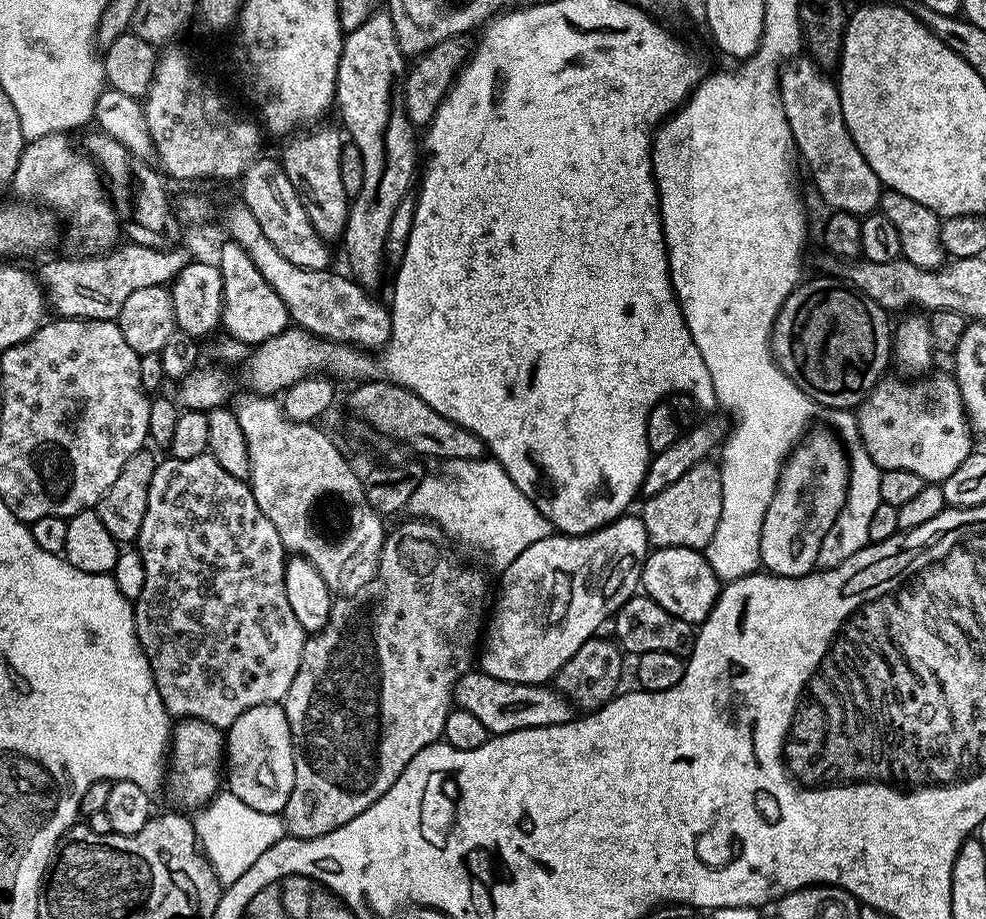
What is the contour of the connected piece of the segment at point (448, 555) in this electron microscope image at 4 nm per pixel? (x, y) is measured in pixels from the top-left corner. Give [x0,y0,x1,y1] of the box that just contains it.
[283,518,488,840]

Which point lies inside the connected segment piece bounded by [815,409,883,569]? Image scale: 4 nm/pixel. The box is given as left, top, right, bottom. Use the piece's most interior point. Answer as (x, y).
(850, 532)

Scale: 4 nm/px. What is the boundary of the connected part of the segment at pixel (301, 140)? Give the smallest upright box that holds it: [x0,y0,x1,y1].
[278,126,350,242]

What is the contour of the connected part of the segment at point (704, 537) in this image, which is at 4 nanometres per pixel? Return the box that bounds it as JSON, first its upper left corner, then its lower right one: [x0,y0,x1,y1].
[642,463,722,550]

